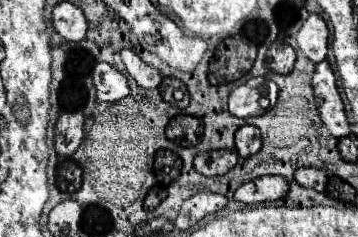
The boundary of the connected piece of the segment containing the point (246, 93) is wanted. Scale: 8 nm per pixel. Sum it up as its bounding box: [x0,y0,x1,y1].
[230,77,278,119]

